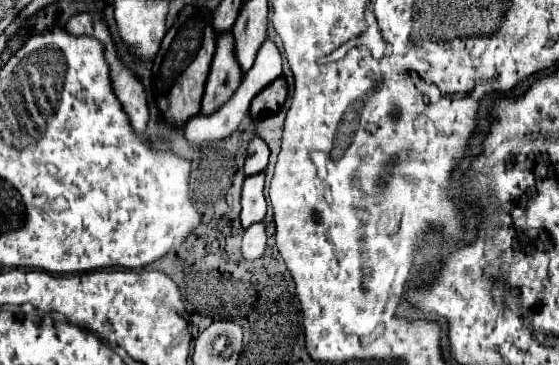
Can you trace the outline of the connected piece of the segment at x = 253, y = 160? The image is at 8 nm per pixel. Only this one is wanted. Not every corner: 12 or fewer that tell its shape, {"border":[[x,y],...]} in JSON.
{"border":[[254,136],[244,164],[246,176],[262,172],[270,156],[268,144]]}

